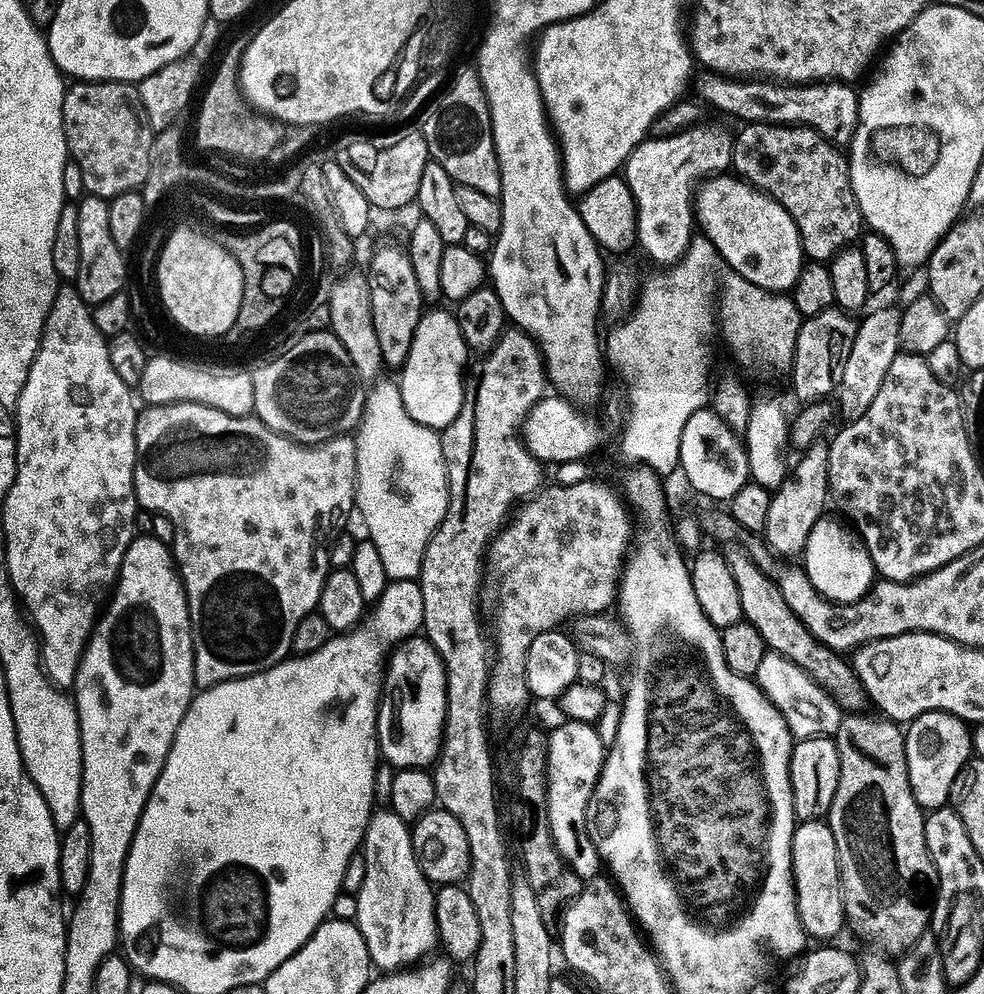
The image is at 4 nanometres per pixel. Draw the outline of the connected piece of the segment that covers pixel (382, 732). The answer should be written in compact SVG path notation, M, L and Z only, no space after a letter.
M413 638L399 645L390 657L386 673L384 695L380 706L380 723L378 739L380 754L385 761L389 760L396 770L428 770L437 763L444 751L444 732L448 729L448 675L446 666L426 638Z

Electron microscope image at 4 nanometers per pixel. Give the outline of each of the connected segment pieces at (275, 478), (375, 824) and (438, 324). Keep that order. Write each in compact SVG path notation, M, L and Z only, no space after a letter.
M157 404L148 406L139 413L136 421L136 499L139 507L148 512L161 512L170 523L176 527L176 544L174 543L174 555L176 558L176 567L180 569L180 576L184 582L184 591L188 596L188 613L192 623L192 645L196 651L196 686L197 689L207 690L225 684L231 680L244 680L248 676L258 676L261 672L269 672L271 668L277 668L279 664L284 663L293 655L292 643L296 637L298 626L307 616L313 615L319 609L320 599L322 598L323 587L326 586L327 578L332 568L332 553L330 551L330 537L333 535L332 523L336 520L336 515L341 512L342 515L353 515L354 505L356 502L356 475L358 474L358 458L356 457L356 441L351 435L339 436L337 440L331 440L325 444L295 444L293 440L287 440L285 436L280 436L274 430L255 418L243 416L234 418L230 414L222 414L218 410L208 408L204 404Z
M390 808L373 811L364 834L363 856L364 881L361 882L360 893L356 896L357 916L354 916L354 923L360 929L362 938L366 938L373 965L381 973L391 974L427 961L433 955L431 952L437 951L440 942L435 914L437 889L428 881L416 858L409 823Z
M425 313L420 320L410 358L401 369L399 386L410 418L419 425L443 432L461 413L467 392L464 377L464 361L470 357L460 332L460 323L450 313Z

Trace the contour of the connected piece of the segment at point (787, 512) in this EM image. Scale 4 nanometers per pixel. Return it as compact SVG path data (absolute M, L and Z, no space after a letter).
M817 442L811 445L801 455L802 460L793 467L791 474L787 477L783 486L772 498L770 513L767 515L767 524L762 533L763 539L768 549L779 559L785 558L799 559L808 545L810 534L813 533L814 526L825 517L826 506L829 507L831 492L829 490L829 450L828 444Z

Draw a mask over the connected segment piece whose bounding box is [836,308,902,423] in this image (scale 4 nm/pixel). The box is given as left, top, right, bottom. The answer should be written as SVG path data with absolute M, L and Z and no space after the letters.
M882 308L874 311L865 321L859 325L854 349L847 358L846 367L843 370L842 382L836 391L836 404L839 415L845 423L852 423L862 418L866 411L870 410L871 403L878 398L882 383L886 380L890 366L898 355L901 355L901 318L899 309Z

